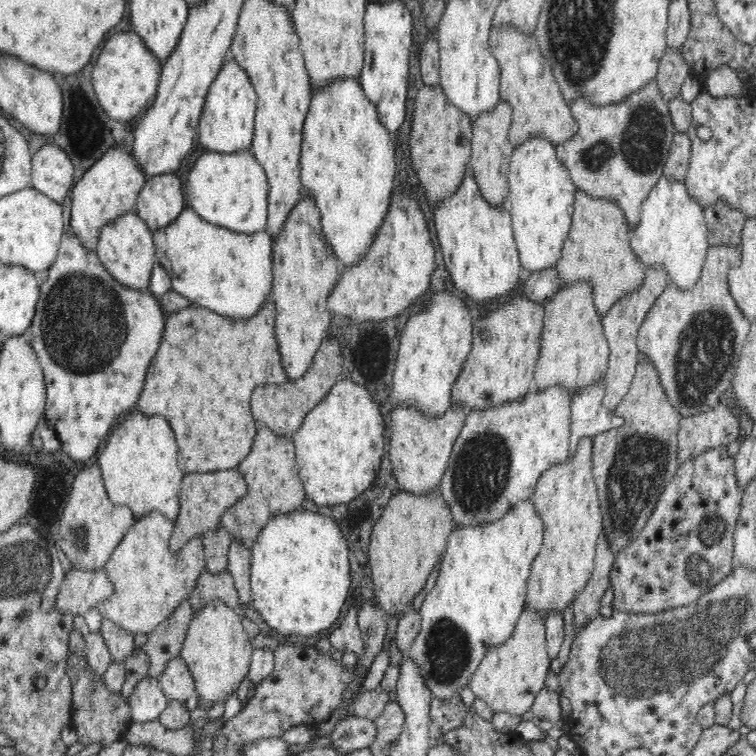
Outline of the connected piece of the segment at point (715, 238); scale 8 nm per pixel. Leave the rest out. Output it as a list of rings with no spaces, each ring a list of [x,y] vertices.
[[[716,202],[704,208],[707,222],[707,241],[709,246],[718,244],[741,244],[741,234],[747,216],[741,210],[729,206],[727,202]]]

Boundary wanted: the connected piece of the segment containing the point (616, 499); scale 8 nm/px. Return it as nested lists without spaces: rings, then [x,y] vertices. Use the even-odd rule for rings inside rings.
[[[642,353],[628,393],[615,413],[623,418],[624,424],[593,438],[593,477],[601,504],[603,532],[614,555],[642,532],[660,494],[680,466],[677,432],[681,419],[668,403],[660,377]]]

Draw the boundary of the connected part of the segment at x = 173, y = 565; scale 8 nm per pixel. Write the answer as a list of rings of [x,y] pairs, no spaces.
[[[150,512],[144,518],[140,518],[135,525],[124,535],[120,544],[114,548],[114,552],[105,564],[108,578],[113,588],[113,595],[106,600],[102,600],[97,608],[99,613],[106,620],[111,620],[122,630],[132,634],[149,635],[160,622],[165,622],[170,614],[174,613],[184,603],[186,598],[190,598],[192,590],[198,584],[200,572],[205,570],[205,554],[203,549],[202,536],[190,538],[186,545],[178,551],[172,552],[169,548],[169,538],[172,536],[173,522],[168,520],[161,512]]]

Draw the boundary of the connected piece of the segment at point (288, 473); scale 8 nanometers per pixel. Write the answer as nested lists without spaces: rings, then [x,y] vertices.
[[[262,430],[254,438],[254,450],[238,468],[247,484],[246,494],[224,512],[221,524],[233,538],[251,549],[266,522],[274,514],[298,510],[306,494],[297,471],[295,446],[290,437],[274,436],[270,430]]]

